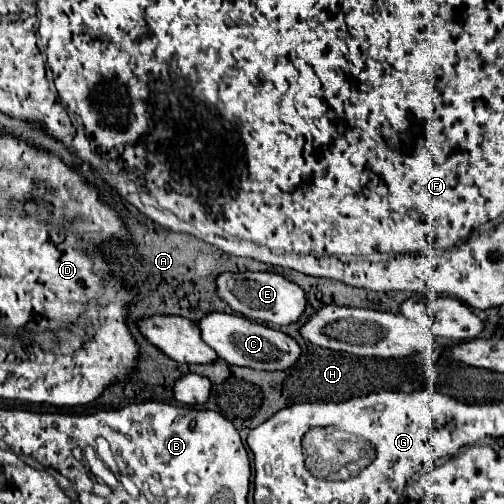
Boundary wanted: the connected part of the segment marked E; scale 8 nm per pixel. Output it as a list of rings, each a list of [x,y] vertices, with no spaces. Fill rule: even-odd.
[[[249,270],[247,272],[223,272],[217,278],[217,294],[235,312],[243,314],[249,320],[257,320],[269,326],[283,326],[283,324],[297,322],[307,306],[303,288],[275,272],[249,272]]]

